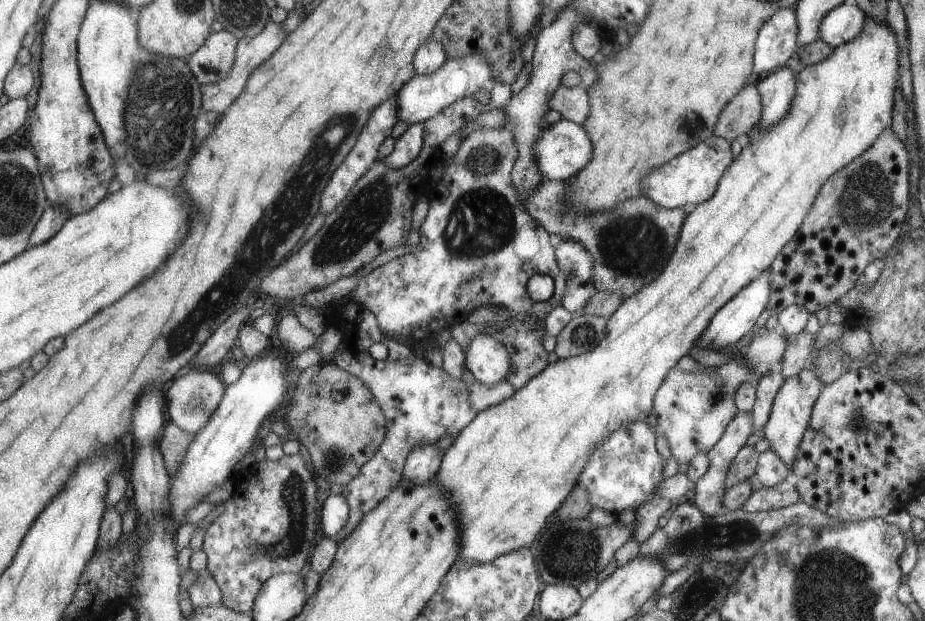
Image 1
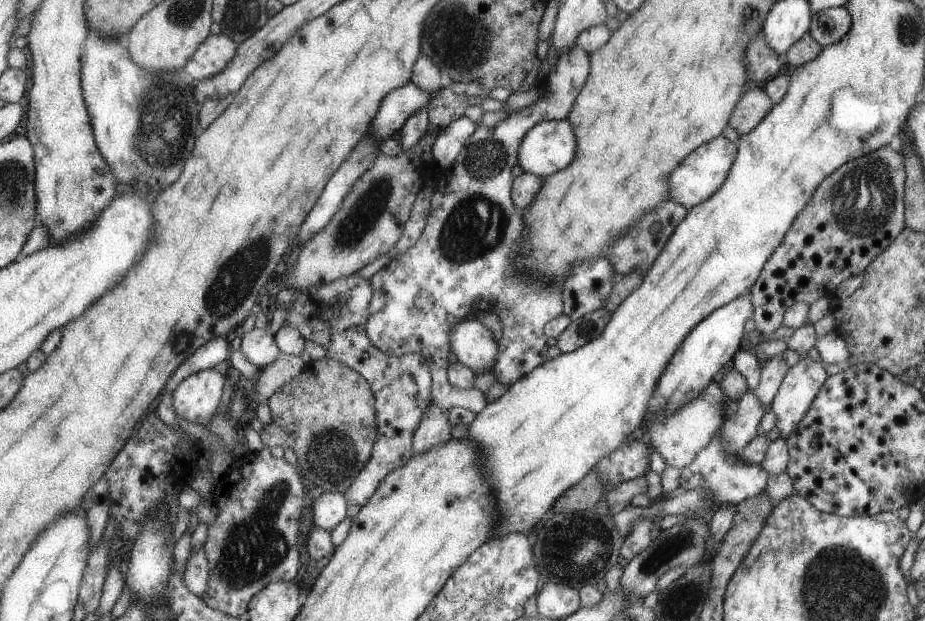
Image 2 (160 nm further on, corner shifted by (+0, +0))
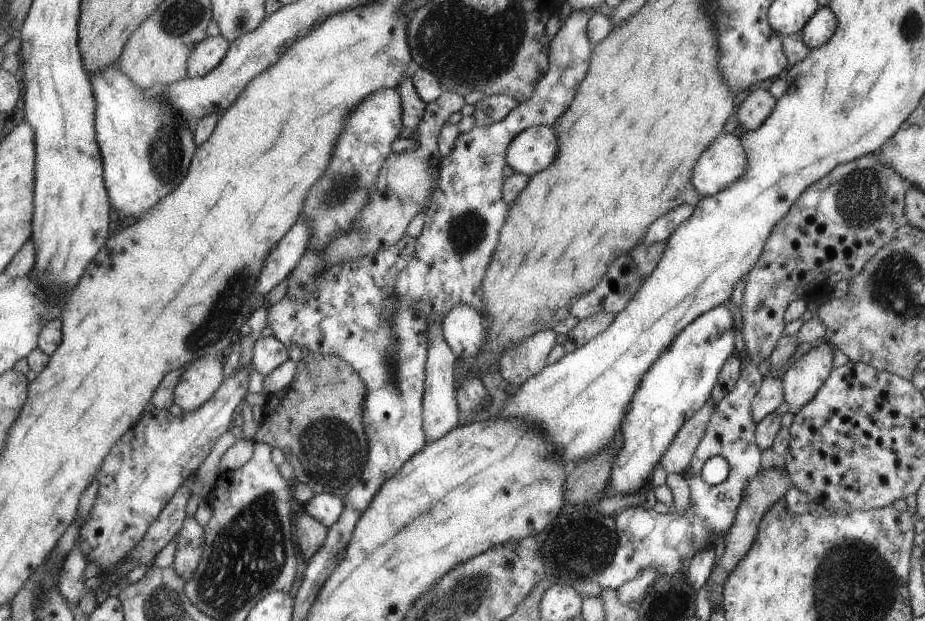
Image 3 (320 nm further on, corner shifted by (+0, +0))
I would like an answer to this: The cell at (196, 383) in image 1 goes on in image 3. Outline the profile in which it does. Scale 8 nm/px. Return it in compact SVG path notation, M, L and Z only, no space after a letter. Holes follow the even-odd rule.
M215 355L200 357L185 370L174 390L174 402L183 412L193 412L216 395L225 383L223 364Z

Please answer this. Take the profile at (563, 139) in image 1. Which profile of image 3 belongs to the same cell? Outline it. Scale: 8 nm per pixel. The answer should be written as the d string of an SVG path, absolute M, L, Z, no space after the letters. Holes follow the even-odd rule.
M536 125L513 140L507 163L515 173L533 177L557 160L561 152L560 137L555 125Z

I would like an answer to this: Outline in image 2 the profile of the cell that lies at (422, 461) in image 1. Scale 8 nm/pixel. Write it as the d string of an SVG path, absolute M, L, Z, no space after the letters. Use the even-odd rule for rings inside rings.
M429 401L428 411L425 412L425 418L421 420L421 426L414 437L414 456L425 454L425 452L449 442L451 429L448 410L443 410L433 401Z

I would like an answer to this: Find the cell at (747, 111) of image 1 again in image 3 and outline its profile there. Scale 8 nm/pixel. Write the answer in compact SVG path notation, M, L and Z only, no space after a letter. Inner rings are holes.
M766 88L749 92L734 112L739 130L745 132L759 128L773 111L775 102Z

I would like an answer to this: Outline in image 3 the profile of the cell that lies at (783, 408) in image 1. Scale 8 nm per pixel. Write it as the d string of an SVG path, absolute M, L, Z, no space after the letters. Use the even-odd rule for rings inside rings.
M823 341L805 352L780 376L783 402L796 412L808 404L820 391L824 380L832 373L833 350Z

